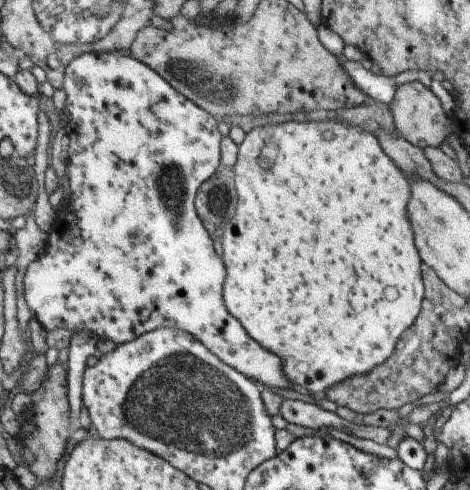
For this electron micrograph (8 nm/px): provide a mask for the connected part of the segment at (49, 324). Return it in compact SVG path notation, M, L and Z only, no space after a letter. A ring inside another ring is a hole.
M91 52L84 53L76 57L66 67L64 73L63 89L67 93L65 112L68 116L65 131L69 139L69 160L66 174L70 179L71 198L69 198L69 210L75 218L67 218L71 224L67 230L60 233L48 233L48 243L43 254L34 262L27 266L23 276L23 288L25 302L35 318L46 331L55 330L56 327L67 328L73 333L93 333L99 338L108 339L117 345L133 341L135 338L156 330L157 328L175 327L191 334L199 340L205 348L217 356L224 364L233 367L242 375L252 379L260 386L264 385L271 389L292 389L297 390L293 382L285 376L281 358L273 352L257 344L253 338L245 332L241 322L227 311L222 298L222 287L226 280L226 269L222 258L217 256L213 240L208 231L201 223L196 214L194 201L201 184L205 180L213 177L213 174L220 168L220 143L222 140L221 132L218 130L219 119L208 114L204 109L196 106L174 90L160 75L157 75L149 66L142 64L134 57L125 54L112 54L110 52Z

